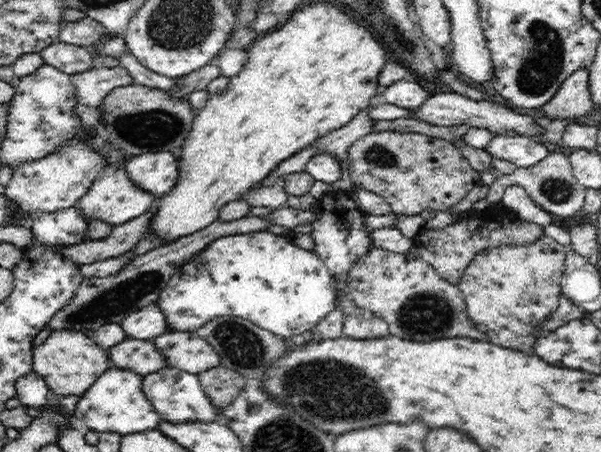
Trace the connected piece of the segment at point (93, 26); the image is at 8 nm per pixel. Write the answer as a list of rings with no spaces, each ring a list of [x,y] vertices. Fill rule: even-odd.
[[[90,17],[75,22],[65,22],[59,30],[59,41],[76,46],[91,47],[100,40],[101,34],[107,30]]]

